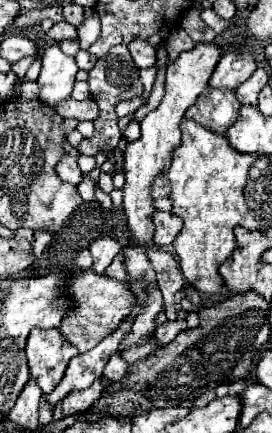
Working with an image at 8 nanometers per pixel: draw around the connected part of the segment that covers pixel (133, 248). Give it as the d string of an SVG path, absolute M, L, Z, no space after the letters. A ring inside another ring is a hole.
M198 42L192 50L182 52L182 54L178 56L178 60L168 66L168 72L166 72L166 94L164 94L160 106L158 106L154 112L150 112L150 114L140 122L140 126L142 126L142 136L140 136L140 140L130 142L130 144L126 146L126 156L124 156L126 184L124 184L124 190L122 190L122 192L124 192L124 212L126 212L126 216L128 216L128 232L132 234L132 244L130 244L130 246L124 246L120 252L126 256L126 270L128 270L128 274L130 274L130 284L132 284L132 280L140 280L140 282L144 282L144 284L150 284L152 280L156 280L156 272L152 270L152 264L150 264L150 260L146 258L146 252L144 252L144 250L152 244L152 212L154 212L154 204L152 204L152 192L150 192L150 188L152 188L152 182L156 180L156 176L162 174L164 168L168 166L166 160L172 158L172 150L180 144L180 122L182 122L182 118L184 118L184 112L196 102L196 98L200 96L200 92L206 88L206 84L208 84L208 80L210 80L214 68L216 68L216 64L218 64L218 60L220 60L220 48L218 48L216 44L212 44L212 42L210 42L210 44Z

